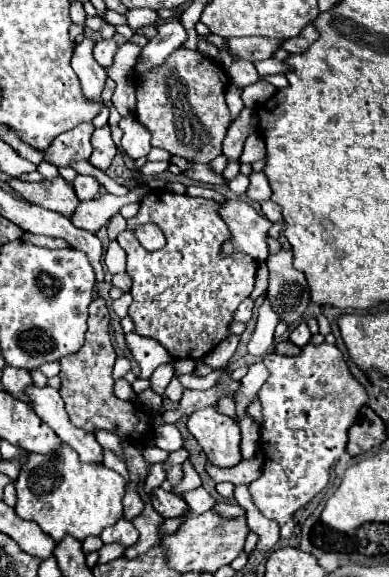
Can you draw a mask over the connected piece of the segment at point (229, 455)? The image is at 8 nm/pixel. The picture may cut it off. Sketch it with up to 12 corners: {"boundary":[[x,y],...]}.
{"boundary":[[215,407],[195,411],[187,429],[211,465],[241,463],[239,425]]}

